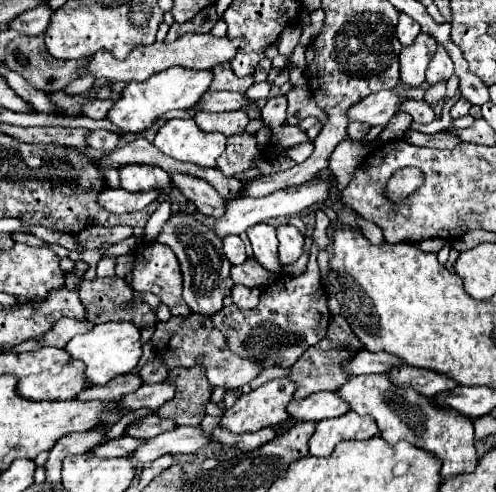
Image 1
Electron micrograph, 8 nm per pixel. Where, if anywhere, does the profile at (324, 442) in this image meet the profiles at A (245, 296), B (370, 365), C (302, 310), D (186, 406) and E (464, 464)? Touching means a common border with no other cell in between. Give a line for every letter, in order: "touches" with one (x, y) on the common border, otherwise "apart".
A: apart
B: apart
C: apart
D: apart
E: touches (366, 415)

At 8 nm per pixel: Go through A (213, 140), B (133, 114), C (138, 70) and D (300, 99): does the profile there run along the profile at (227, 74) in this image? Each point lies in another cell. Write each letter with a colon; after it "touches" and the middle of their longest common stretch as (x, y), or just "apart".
A: apart
B: touches (212, 79)
C: touches (219, 64)
D: apart

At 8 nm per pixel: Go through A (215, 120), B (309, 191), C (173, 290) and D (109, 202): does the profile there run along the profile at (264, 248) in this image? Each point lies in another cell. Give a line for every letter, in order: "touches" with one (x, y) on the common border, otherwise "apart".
A: apart
B: touches (254, 224)
C: apart
D: apart

